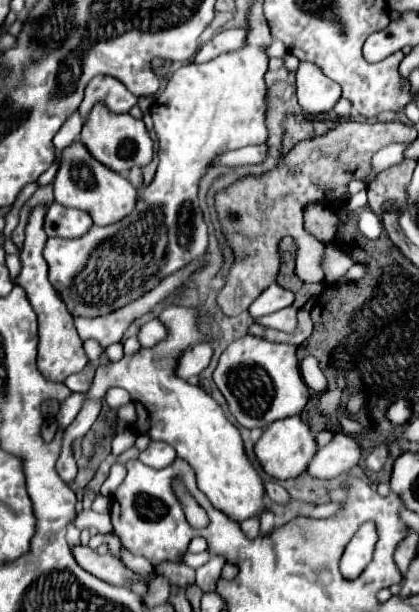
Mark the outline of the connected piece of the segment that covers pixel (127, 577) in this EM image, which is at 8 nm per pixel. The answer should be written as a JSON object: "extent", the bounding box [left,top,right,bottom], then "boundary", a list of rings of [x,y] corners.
{"extent":[73,545,146,588],"boundary":[[[87,545],[76,546],[73,549],[73,556],[81,568],[108,584],[128,588],[132,582],[146,582],[146,578],[132,572],[120,558],[112,554],[100,556]]]}

